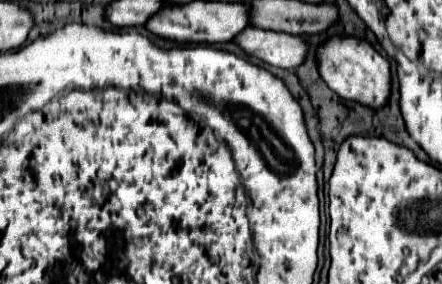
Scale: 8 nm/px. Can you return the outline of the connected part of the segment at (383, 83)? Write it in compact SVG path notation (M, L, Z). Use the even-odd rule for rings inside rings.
M333 37L319 51L319 73L341 99L361 103L373 111L387 105L391 97L391 63L381 57L365 39Z

